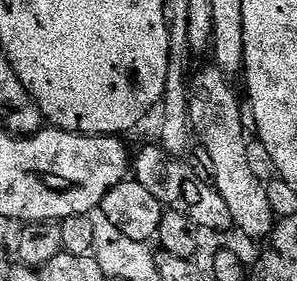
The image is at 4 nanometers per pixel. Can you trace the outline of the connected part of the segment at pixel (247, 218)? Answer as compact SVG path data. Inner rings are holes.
M210 67L196 73L197 70L192 74L189 91L192 136L196 144L207 147L207 155L215 167L213 184L227 202L234 226L256 239L268 238L273 232L275 218L271 211L271 203L267 203L266 182L259 180L247 163L247 117L246 114L245 117L241 114L241 101L220 69Z

